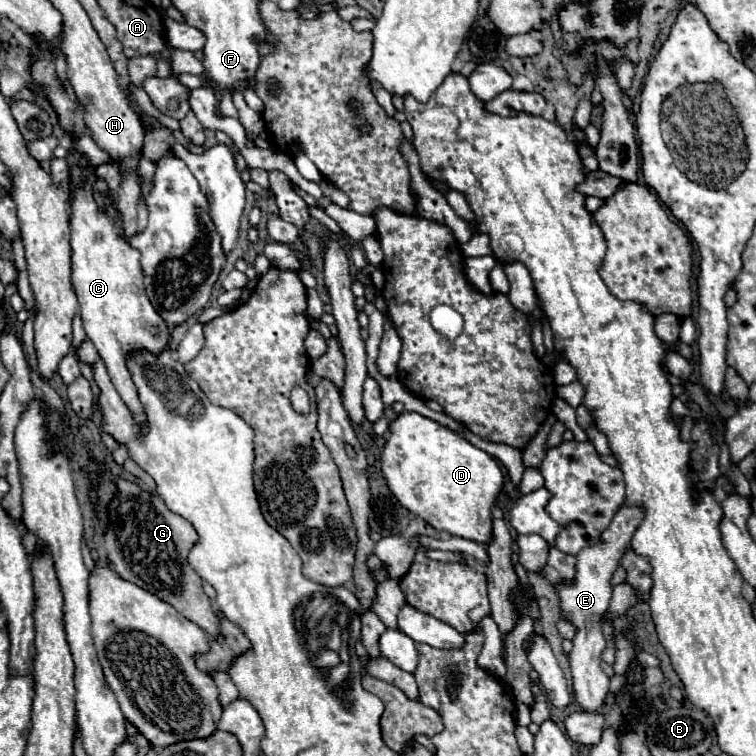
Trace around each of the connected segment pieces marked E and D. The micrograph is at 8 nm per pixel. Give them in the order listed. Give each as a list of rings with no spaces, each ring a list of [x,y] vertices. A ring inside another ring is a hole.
[[[621,505],[619,511],[615,513],[611,525],[607,531],[601,533],[599,543],[581,549],[577,555],[575,563],[575,579],[571,585],[563,583],[561,579],[555,581],[555,591],[561,601],[561,615],[567,623],[571,623],[577,629],[577,635],[573,637],[573,651],[569,653],[571,659],[571,671],[573,671],[573,687],[575,687],[575,699],[583,707],[583,711],[597,713],[603,705],[605,695],[609,693],[609,677],[601,669],[601,653],[605,649],[605,637],[601,631],[601,621],[603,613],[609,607],[609,599],[613,593],[611,577],[615,569],[619,567],[621,557],[631,549],[631,537],[635,529],[639,527],[643,519],[643,509],[641,507],[629,507]]]
[[[403,411],[395,421],[391,421],[391,435],[381,455],[381,471],[399,503],[407,507],[413,515],[423,517],[437,531],[447,531],[455,537],[471,539],[483,545],[489,543],[489,539],[493,537],[491,509],[495,507],[495,501],[503,489],[503,473],[495,457],[471,445],[463,435],[419,413]]]

